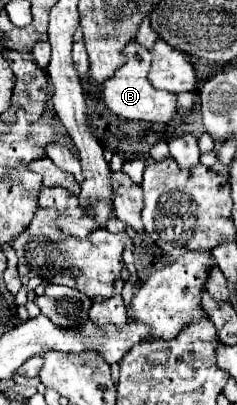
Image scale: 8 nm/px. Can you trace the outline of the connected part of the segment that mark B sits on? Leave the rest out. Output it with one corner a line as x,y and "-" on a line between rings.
129,43
125,47
125,55
127,55
127,63
117,69
117,73
105,81
103,85
103,99
107,103
107,107
129,121
151,121
151,123
167,123
175,117
177,113
177,95
169,93
169,91
159,91
155,89
149,79
147,79
147,71
151,69
151,51
141,47
139,43

